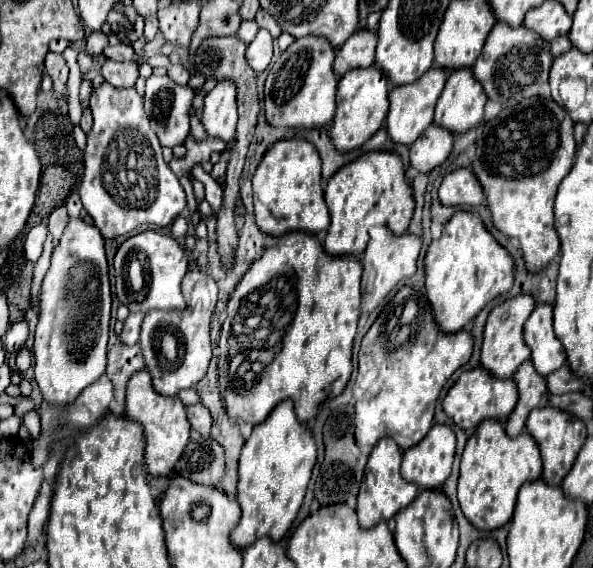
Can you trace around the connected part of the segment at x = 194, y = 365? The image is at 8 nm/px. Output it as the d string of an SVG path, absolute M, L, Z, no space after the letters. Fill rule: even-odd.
M188 270L182 280L186 308L182 312L148 312L142 322L140 346L146 362L146 370L152 376L152 386L156 392L164 396L176 396L184 388L192 388L208 370L212 348L210 348L210 318L214 314L214 306L218 300L216 282L204 274L202 270ZM164 334L172 334L176 340L176 354L164 354L162 338Z

